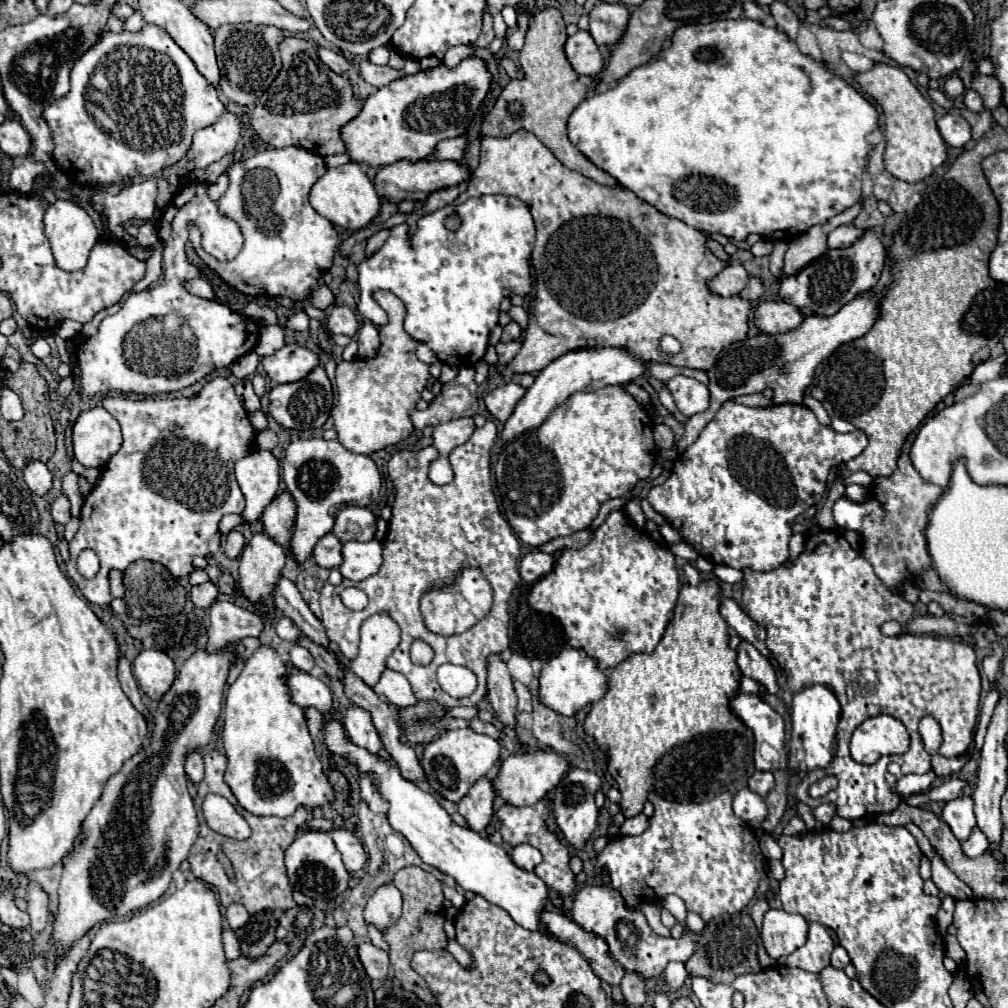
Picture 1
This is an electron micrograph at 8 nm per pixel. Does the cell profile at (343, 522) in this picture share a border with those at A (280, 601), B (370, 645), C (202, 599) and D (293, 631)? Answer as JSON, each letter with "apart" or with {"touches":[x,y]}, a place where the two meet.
{"A":"apart","B":"apart","C":"apart","D":"apart"}

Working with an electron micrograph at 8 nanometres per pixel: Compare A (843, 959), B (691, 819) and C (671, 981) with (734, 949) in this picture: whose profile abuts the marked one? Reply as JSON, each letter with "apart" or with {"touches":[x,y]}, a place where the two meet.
{"A":"apart","B":{"touches":[725,914]},"C":{"touches":[686,970]}}

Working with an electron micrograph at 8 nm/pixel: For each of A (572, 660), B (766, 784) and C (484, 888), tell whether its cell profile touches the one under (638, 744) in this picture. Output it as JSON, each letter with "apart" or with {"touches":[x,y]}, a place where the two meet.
{"A":{"touches":[606,689]},"B":{"touches":[750,776]},"C":"apart"}

